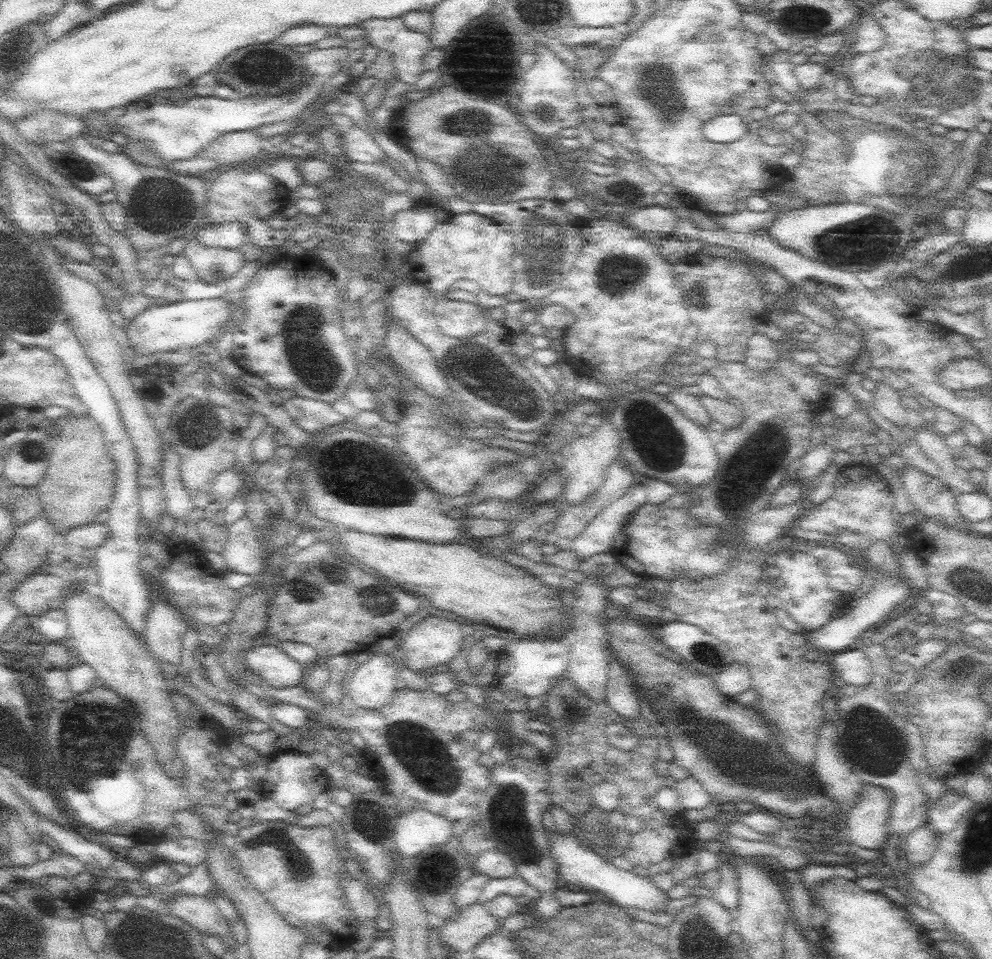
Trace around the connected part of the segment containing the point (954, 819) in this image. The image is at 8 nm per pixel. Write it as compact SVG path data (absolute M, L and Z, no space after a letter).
M948 790L940 796L934 796L929 807L929 825L938 834L950 832L964 816L970 804L962 793Z

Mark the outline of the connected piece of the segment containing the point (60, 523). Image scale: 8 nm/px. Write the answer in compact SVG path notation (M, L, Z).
M89 415L86 416L68 416L68 421L62 426L60 436L54 441L52 453L49 455L48 472L37 487L42 503L42 512L48 515L48 521L54 525L58 540L64 533L78 527L96 522L100 513L107 511L112 505L116 490L116 465L112 457L108 455L108 448L104 444L104 435L101 426Z

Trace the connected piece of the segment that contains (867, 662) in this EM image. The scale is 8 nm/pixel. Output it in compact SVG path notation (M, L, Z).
M848 648L844 652L832 655L830 660L839 682L854 684L856 687L862 688L872 680L871 660L864 648Z

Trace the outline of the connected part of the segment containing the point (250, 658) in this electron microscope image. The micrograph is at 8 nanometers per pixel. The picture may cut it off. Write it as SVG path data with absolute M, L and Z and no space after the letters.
M279 645L252 646L245 654L245 664L256 676L272 688L292 688L303 682L306 665L300 664Z

